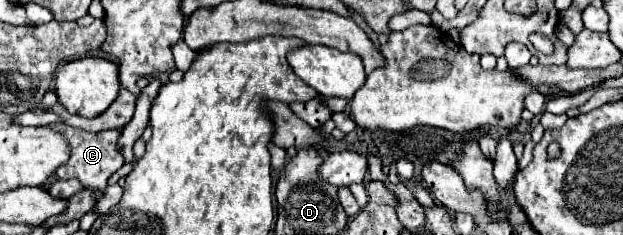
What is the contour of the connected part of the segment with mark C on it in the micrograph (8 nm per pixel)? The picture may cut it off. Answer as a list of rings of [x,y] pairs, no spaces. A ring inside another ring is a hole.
[[[52,125],[52,127],[58,129],[70,141],[70,147],[72,147],[70,161],[58,169],[58,179],[78,179],[84,187],[96,189],[98,197],[102,197],[102,191],[106,189],[110,175],[124,165],[122,155],[120,155],[120,151],[116,147],[120,131],[110,129],[110,131],[90,133],[90,131],[84,131],[84,129],[70,127],[70,125]]]

